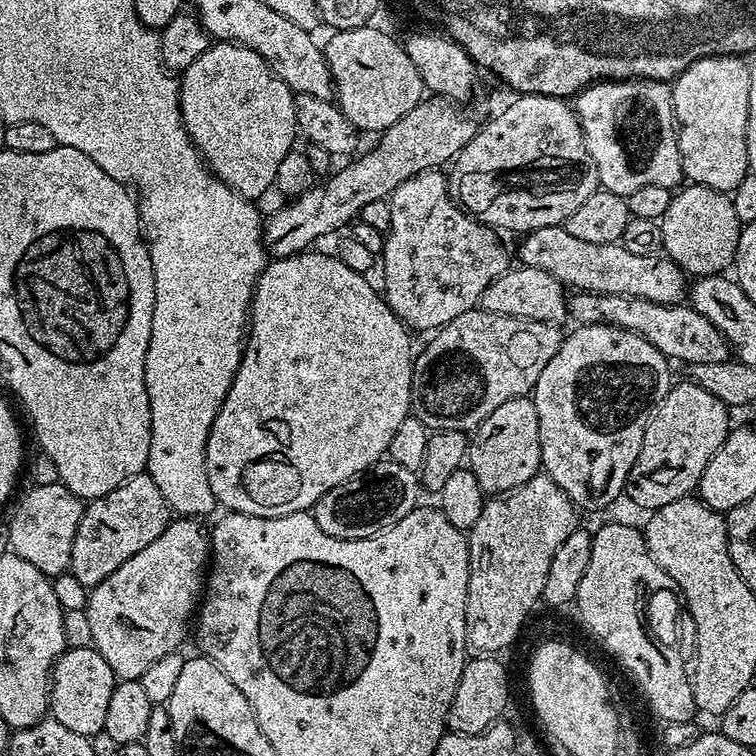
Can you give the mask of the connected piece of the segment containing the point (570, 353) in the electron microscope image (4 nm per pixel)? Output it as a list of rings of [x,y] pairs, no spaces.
[[[582,324],[573,327],[573,329],[572,333],[569,331],[565,335],[558,354],[554,354],[554,358],[550,358],[550,362],[546,362],[546,370],[542,370],[542,374],[538,374],[538,382],[530,396],[530,399],[536,403],[538,410],[540,462],[546,475],[568,495],[577,509],[604,508],[622,496],[624,484],[628,481],[628,475],[634,466],[634,458],[638,458],[638,450],[642,450],[642,438],[646,434],[648,418],[656,404],[662,402],[662,398],[666,398],[669,388],[674,383],[674,377],[672,377],[671,370],[668,369],[670,367],[668,357],[663,356],[650,342],[646,342],[646,338],[642,338],[630,330],[619,328],[613,324]]]

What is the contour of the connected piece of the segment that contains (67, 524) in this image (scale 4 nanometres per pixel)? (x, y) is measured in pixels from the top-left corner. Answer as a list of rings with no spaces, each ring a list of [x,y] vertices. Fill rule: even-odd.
[[[64,484],[33,485],[17,504],[12,521],[7,521],[9,549],[18,558],[26,558],[26,562],[30,562],[30,566],[37,568],[43,576],[55,578],[65,575],[70,566],[70,550],[74,550],[74,534],[78,534],[83,509],[83,501]]]

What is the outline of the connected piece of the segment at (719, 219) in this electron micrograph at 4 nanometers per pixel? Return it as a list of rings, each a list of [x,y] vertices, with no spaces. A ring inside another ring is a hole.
[[[689,183],[673,195],[670,210],[666,210],[660,225],[667,259],[672,260],[689,277],[718,276],[727,273],[733,267],[742,225],[738,214],[734,214],[734,206],[729,193],[719,192],[701,184]]]

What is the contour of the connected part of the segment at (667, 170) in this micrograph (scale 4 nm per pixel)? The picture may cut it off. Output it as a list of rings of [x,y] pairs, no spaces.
[[[602,79],[599,82],[589,84],[587,88],[581,89],[575,95],[574,111],[580,120],[580,129],[584,135],[584,145],[594,162],[594,166],[598,170],[598,178],[600,179],[599,187],[603,191],[613,192],[626,198],[630,194],[634,194],[634,190],[640,189],[641,186],[666,186],[667,188],[676,190],[685,183],[686,177],[682,170],[682,154],[680,153],[680,137],[676,123],[676,112],[672,109],[672,89],[667,83],[647,79]]]

